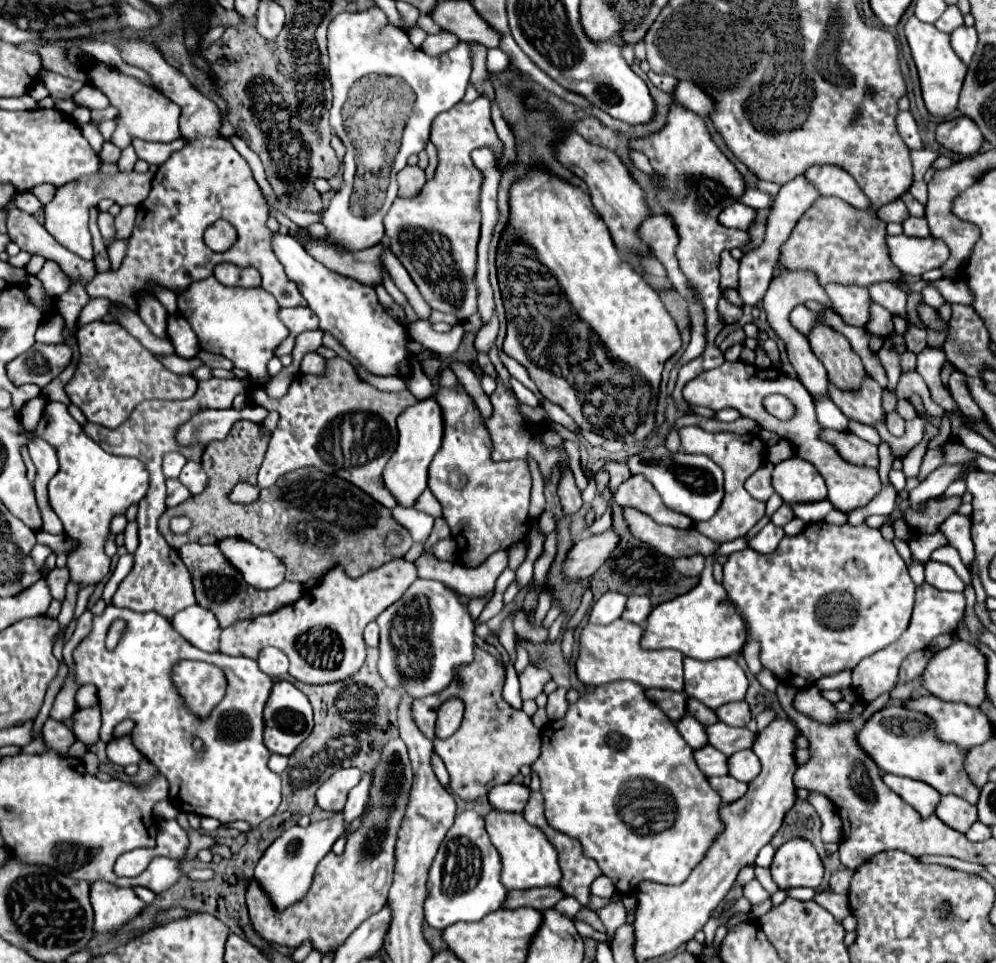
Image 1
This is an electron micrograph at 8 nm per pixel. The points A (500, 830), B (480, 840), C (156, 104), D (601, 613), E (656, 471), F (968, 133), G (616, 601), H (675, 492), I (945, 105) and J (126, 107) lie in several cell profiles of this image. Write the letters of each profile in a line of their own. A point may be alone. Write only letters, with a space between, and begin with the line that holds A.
A
B
C J
D G
E H
F
I

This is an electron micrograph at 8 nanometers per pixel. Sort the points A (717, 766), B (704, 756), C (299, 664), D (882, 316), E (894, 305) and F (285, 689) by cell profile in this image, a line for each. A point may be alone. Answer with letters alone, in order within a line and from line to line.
A B
C
D
E
F

